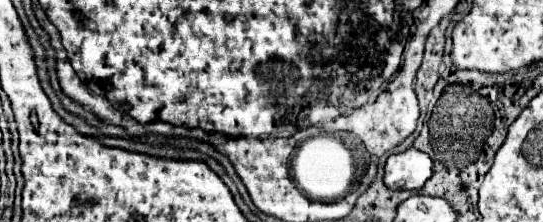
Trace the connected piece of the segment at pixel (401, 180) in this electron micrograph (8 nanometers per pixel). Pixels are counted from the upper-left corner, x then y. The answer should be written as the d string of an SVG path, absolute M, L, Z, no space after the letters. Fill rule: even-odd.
M407 149L397 155L389 155L385 163L385 177L383 183L391 191L399 189L409 189L409 191L419 191L425 181L433 173L433 161L427 153L417 151L417 149Z

